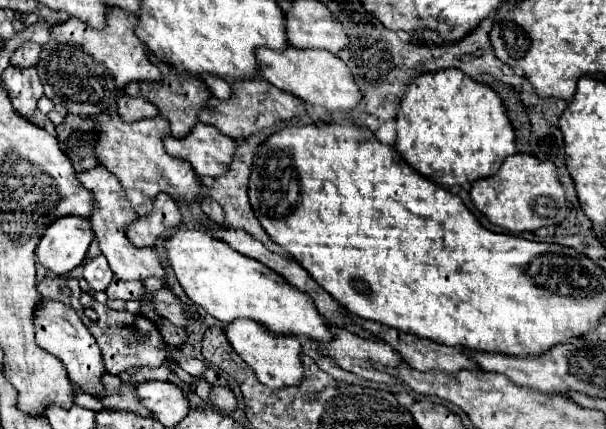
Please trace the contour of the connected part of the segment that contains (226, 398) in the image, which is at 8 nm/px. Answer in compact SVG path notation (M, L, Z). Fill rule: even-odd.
M213 386L213 390L211 390L211 402L221 412L235 412L237 410L237 398L235 398L235 394L229 388L223 388L223 386Z

